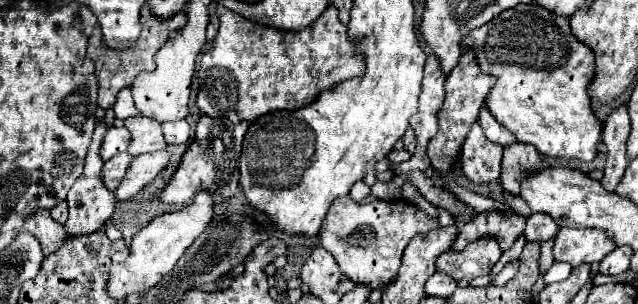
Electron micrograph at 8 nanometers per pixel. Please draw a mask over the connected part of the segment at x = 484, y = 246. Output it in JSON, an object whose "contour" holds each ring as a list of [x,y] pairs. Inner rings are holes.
{"contour":[[[483,236],[459,252],[443,252],[437,258],[437,270],[449,274],[455,280],[487,276],[493,264],[501,258],[501,254],[503,250],[499,248],[497,240],[493,236]]]}

